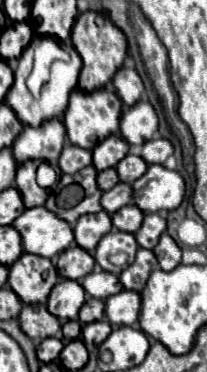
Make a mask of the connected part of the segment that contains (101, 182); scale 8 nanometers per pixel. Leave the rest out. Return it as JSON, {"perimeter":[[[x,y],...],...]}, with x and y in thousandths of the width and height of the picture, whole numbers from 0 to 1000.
{"perimeter":[[[531,449],[522,460],[483,460],[483,465],[473,465],[473,503],[483,503],[493,513],[541,508],[560,492],[570,492],[570,465],[560,465],[551,449]]]}

